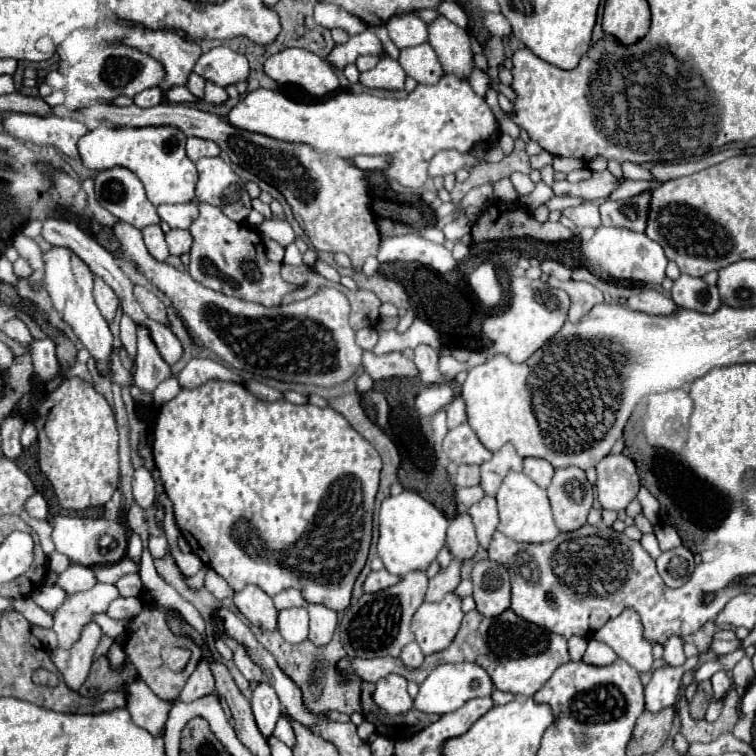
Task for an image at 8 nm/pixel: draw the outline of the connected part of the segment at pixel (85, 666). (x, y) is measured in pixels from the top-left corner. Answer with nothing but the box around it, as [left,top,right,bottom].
[51,621,103,691]

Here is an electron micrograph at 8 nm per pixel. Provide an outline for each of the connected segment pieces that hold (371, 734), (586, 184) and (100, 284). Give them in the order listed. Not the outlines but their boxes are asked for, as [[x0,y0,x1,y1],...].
[[357,721,377,743],[553,171,621,201],[93,277,119,321]]

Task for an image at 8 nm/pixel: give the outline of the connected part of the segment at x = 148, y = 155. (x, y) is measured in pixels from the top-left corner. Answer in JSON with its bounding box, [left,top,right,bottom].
[79,121,197,205]

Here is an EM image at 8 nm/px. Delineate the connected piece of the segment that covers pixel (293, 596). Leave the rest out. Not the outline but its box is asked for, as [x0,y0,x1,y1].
[273,589,307,611]

